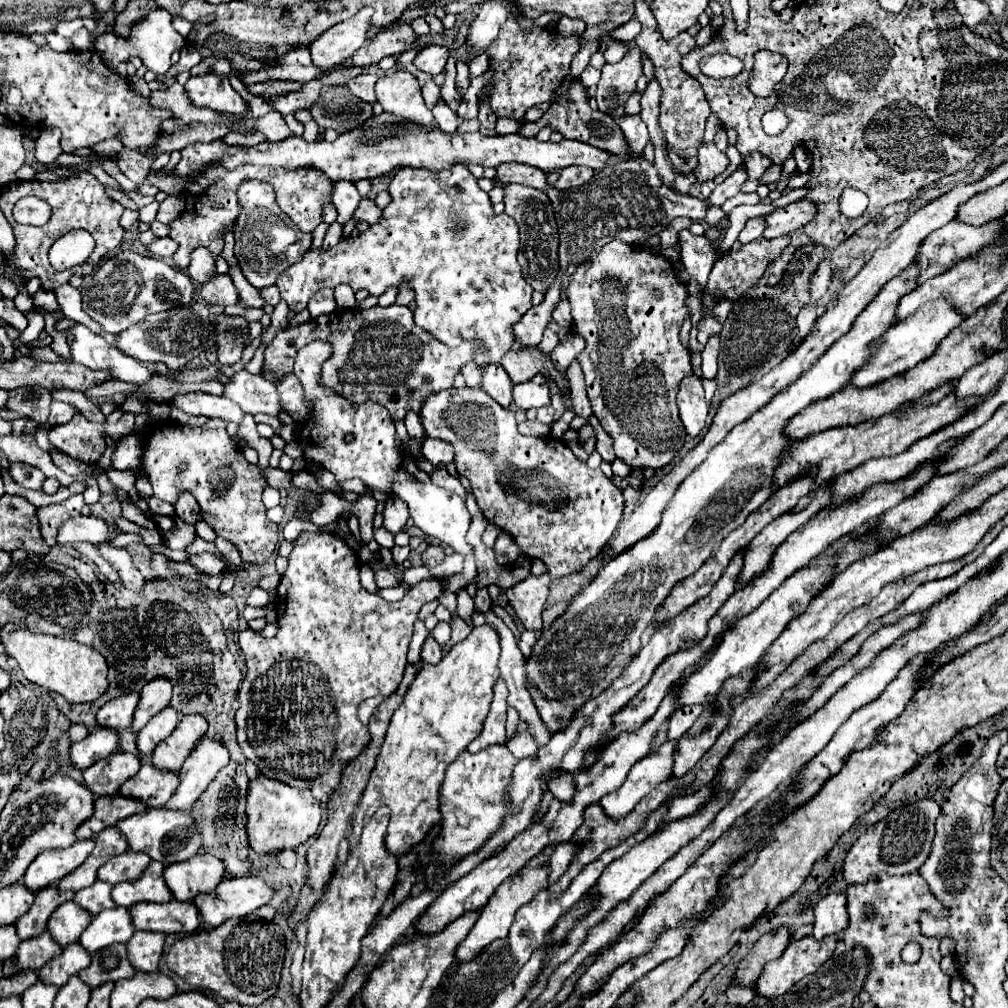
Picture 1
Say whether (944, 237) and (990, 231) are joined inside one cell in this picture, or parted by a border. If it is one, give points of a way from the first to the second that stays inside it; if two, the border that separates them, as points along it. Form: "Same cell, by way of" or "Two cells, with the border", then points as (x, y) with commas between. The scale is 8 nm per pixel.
Same cell, by way of (967, 232)

